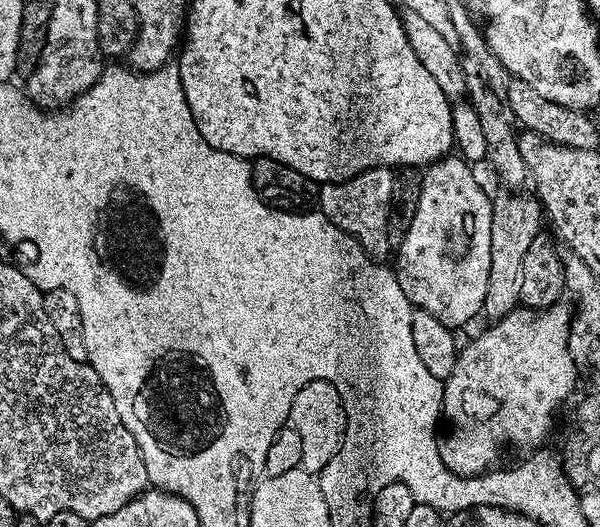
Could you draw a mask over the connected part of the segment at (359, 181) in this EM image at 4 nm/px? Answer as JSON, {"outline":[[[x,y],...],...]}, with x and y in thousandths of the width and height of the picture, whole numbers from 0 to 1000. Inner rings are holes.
{"outline":[[[622,315],[615,323],[602,323],[592,334],[585,334],[570,345],[545,345],[530,359],[527,389],[533,404],[542,408],[552,425],[563,429],[572,440],[578,440],[597,459],[605,472],[615,480],[623,493],[642,493],[650,488],[652,469],[645,448],[645,410],[652,395],[652,364],[655,362],[655,342],[658,330],[650,317]]]}

